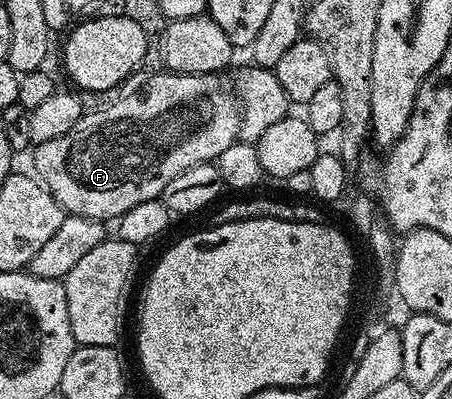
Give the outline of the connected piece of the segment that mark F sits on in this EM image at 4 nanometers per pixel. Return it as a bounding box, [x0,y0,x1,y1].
[31,70,240,222]

